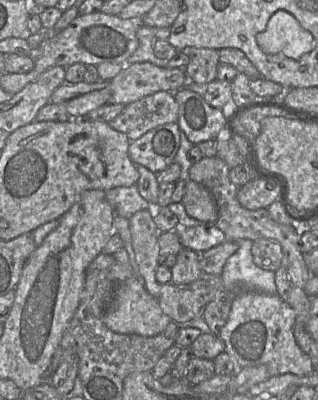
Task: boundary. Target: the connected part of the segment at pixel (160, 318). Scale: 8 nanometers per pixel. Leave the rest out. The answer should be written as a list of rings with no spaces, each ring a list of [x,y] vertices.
[[[136,276],[116,285],[112,300],[104,315],[104,323],[115,333],[156,336],[168,326],[171,318],[165,314],[157,300],[147,291]]]

